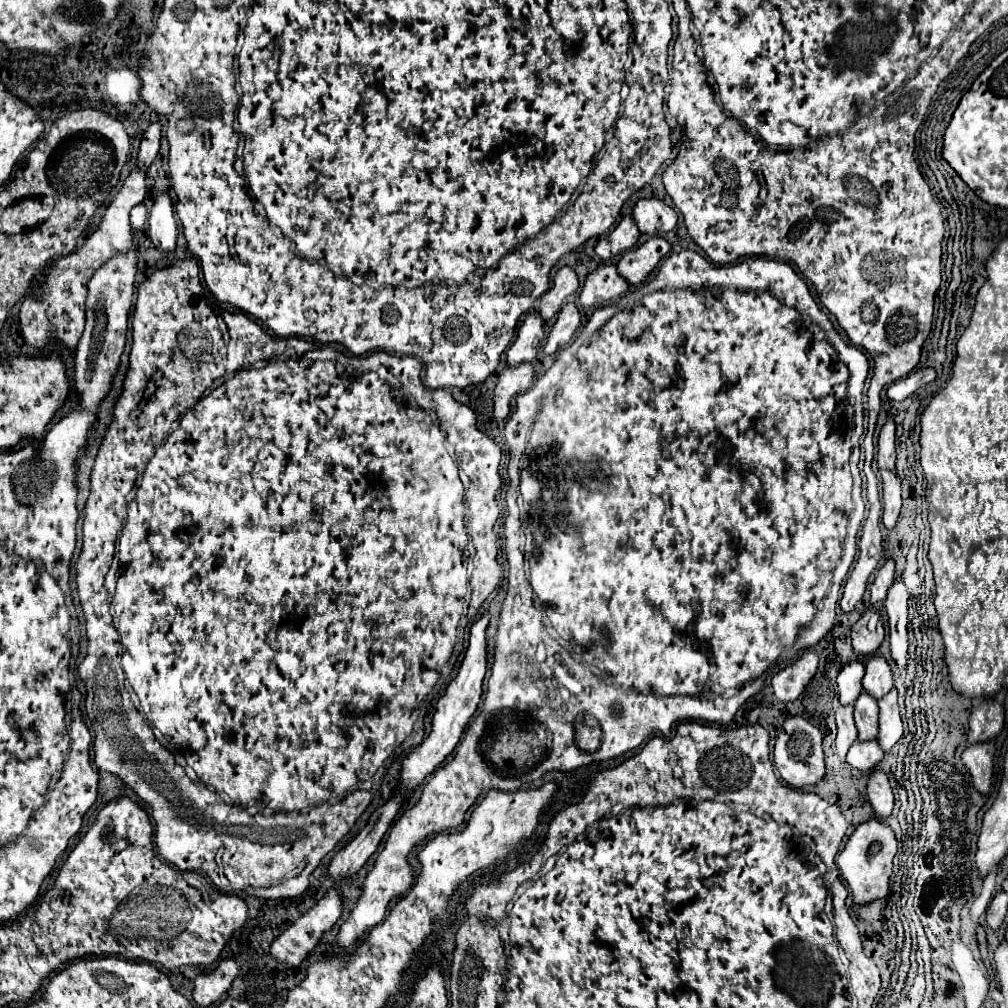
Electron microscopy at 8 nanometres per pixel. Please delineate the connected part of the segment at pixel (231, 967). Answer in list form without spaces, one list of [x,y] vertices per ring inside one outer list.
[[[232,957],[222,959],[216,969],[196,975],[196,979],[194,979],[196,1005],[210,1007],[214,1001],[218,1001],[230,989],[236,975],[238,975],[238,965]]]

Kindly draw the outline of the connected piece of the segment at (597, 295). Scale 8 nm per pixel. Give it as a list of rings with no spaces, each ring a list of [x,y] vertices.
[[[614,265],[600,267],[586,277],[584,287],[578,295],[578,301],[584,309],[598,307],[598,305],[622,295],[626,289],[628,289],[628,283],[622,277],[618,277]]]

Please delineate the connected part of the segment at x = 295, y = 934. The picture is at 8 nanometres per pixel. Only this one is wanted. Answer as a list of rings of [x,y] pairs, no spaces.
[[[332,887],[324,893],[324,897],[320,901],[316,901],[316,905],[306,913],[302,915],[298,921],[294,921],[290,927],[286,927],[280,937],[276,937],[270,945],[270,953],[280,961],[284,963],[288,969],[290,967],[298,967],[306,957],[308,953],[318,945],[320,937],[324,931],[332,929],[332,925],[336,923],[336,919],[340,917],[340,911],[342,911],[342,889],[340,887]]]

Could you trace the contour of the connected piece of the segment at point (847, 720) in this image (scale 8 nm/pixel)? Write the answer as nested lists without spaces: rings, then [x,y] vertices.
[[[840,707],[836,711],[836,727],[838,727],[838,737],[836,737],[836,751],[838,757],[844,759],[850,745],[856,741],[856,725],[854,725],[854,717],[852,717],[854,709],[852,707]]]

